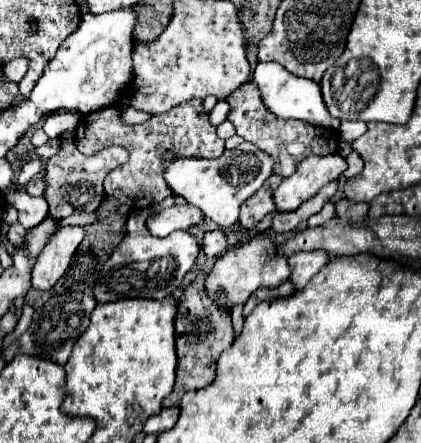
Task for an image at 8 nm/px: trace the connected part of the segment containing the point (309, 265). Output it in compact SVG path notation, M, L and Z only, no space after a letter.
M313 250L313 252L299 252L289 256L289 266L291 266L291 276L289 280L295 284L297 290L303 290L305 284L329 262L327 252L323 250Z

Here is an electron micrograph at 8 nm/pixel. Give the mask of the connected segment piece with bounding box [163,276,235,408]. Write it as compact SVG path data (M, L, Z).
M199 276L195 282L191 282L185 292L183 298L179 300L179 314L175 318L175 344L177 344L177 358L179 358L179 366L177 366L177 380L175 380L175 388L173 392L163 400L163 406L177 406L183 398L185 392L189 390L199 390L205 388L213 376L215 376L215 364L217 358L223 350L227 350L235 336L233 336L233 326L231 326L231 318L227 314L227 310L217 308L205 294L205 284L203 284L203 276Z

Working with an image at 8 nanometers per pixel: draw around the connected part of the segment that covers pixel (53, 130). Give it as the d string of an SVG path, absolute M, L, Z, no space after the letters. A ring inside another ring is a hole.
M55 112L45 120L43 130L49 138L55 138L65 130L75 130L77 122L79 122L79 116L73 112Z

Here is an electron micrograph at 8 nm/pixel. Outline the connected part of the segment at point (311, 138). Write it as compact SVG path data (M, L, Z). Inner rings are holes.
M247 82L241 88L237 88L227 98L227 102L231 106L227 120L233 122L239 136L243 136L247 142L255 144L257 148L269 152L277 160L275 174L291 176L297 170L299 162L303 162L307 156L327 156L327 154L337 152L339 134L335 130L327 130L323 126L313 126L313 124L301 122L301 120L281 120L281 118L273 116L263 106L261 96L259 96L259 88L255 86L255 82Z

